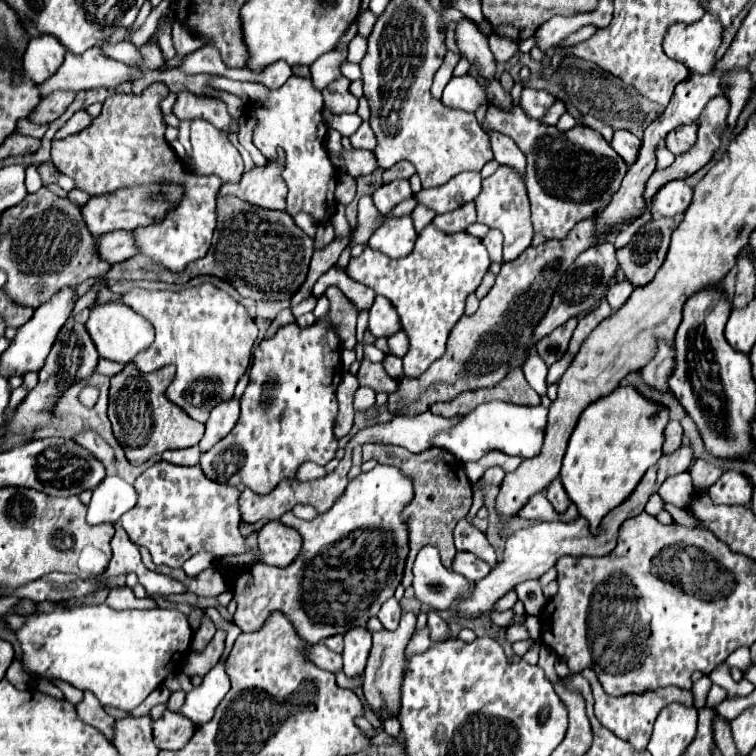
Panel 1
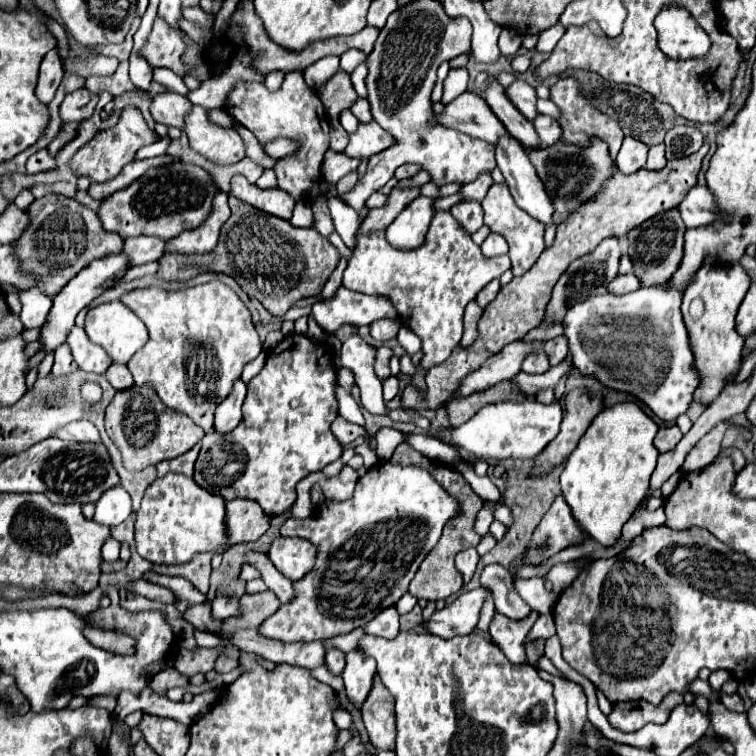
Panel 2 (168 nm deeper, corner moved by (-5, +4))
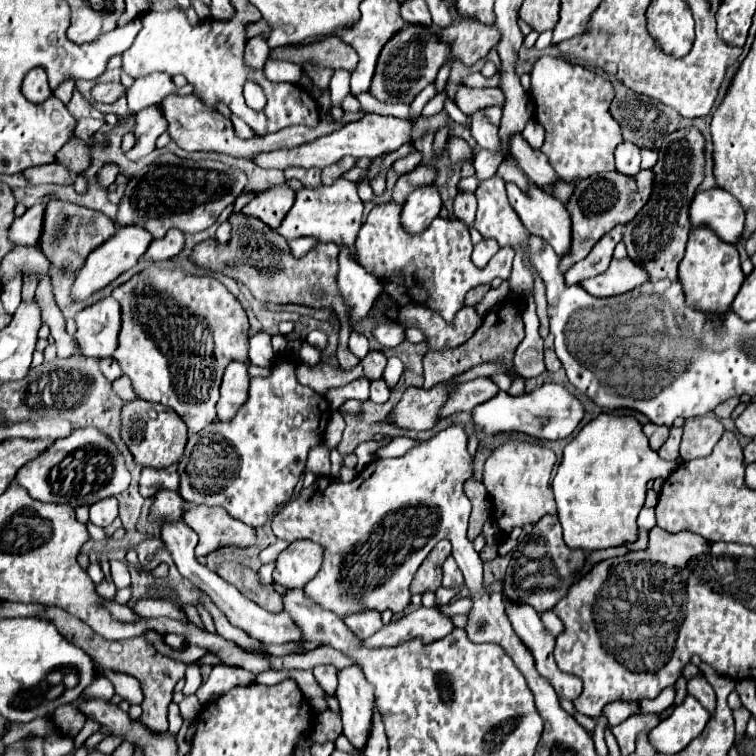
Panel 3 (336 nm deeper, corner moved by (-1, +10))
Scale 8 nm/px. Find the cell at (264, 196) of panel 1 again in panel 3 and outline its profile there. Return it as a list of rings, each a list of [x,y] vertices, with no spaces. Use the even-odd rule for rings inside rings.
[[[275,186],[267,192],[257,194],[245,208],[245,214],[261,218],[265,224],[277,228],[281,218],[285,218],[287,210],[291,210],[295,200],[295,192],[289,186]]]

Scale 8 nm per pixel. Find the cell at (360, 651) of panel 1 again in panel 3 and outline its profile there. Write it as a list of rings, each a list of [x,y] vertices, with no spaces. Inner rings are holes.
[[[353,664],[339,670],[339,688],[335,696],[341,706],[343,734],[357,748],[363,748],[371,728],[373,686],[369,686],[369,682],[365,680],[361,666]]]

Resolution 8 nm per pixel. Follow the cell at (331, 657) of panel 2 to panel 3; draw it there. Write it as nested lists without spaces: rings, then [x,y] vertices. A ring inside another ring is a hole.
[[[321,664],[321,666],[315,666],[313,668],[313,674],[317,678],[317,682],[321,684],[321,688],[333,696],[335,690],[337,690],[337,668],[331,666],[331,664]]]

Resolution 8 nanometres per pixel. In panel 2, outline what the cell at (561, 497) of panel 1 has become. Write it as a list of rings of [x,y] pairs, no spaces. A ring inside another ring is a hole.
[[[557,496],[549,512],[535,528],[523,564],[541,566],[557,552],[583,542],[585,538],[581,530],[577,528],[577,524],[573,524],[573,516],[569,516],[569,506],[565,504],[565,500],[561,500],[561,496]]]

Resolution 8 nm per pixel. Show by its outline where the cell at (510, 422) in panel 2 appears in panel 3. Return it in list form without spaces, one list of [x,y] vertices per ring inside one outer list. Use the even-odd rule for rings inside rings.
[[[543,384],[539,390],[523,396],[511,396],[507,392],[499,392],[485,404],[475,406],[471,416],[475,430],[481,430],[487,436],[497,436],[503,432],[521,432],[541,440],[559,440],[569,436],[581,418],[583,418],[581,402],[559,384]]]

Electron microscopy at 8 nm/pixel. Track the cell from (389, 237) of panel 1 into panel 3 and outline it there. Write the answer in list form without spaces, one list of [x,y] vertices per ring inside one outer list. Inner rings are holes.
[[[433,186],[417,188],[401,208],[401,224],[407,234],[423,232],[441,210],[439,192]]]

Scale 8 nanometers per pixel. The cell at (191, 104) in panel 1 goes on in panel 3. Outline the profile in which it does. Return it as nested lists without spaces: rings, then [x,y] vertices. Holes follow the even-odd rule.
[[[151,104],[145,110],[135,114],[135,136],[137,136],[137,144],[126,153],[129,160],[139,160],[145,154],[155,150],[155,140],[165,132],[165,116],[161,114],[161,104]]]

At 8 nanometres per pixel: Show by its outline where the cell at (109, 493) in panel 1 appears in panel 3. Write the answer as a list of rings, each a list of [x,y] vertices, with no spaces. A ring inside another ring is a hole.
[[[103,498],[89,508],[89,522],[105,528],[119,516],[119,502],[117,498]]]

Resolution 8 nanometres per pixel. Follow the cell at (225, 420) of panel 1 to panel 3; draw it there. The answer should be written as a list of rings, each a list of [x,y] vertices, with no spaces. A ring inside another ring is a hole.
[[[233,362],[225,368],[223,384],[221,384],[221,398],[217,402],[217,420],[227,422],[237,414],[237,410],[247,400],[247,388],[249,388],[249,374],[247,364]]]

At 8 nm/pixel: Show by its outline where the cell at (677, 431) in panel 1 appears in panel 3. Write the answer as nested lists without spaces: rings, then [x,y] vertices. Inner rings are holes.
[[[651,422],[643,426],[643,432],[649,438],[649,444],[651,444],[653,450],[661,448],[661,444],[669,438],[669,430],[671,430],[669,426],[657,426],[657,424],[651,424]]]

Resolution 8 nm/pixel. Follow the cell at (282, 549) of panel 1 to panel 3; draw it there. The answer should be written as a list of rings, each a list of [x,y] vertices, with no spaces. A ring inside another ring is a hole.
[[[295,540],[279,556],[273,580],[283,588],[303,588],[321,568],[323,550],[313,540]]]

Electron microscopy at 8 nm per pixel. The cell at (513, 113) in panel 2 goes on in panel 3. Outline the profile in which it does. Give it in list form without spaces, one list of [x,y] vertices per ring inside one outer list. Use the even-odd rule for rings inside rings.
[[[517,132],[509,138],[509,152],[517,160],[519,168],[527,174],[527,178],[531,182],[535,182],[537,186],[545,188],[557,180],[557,174],[549,166],[545,154],[541,154],[541,150],[531,148],[521,132]]]

